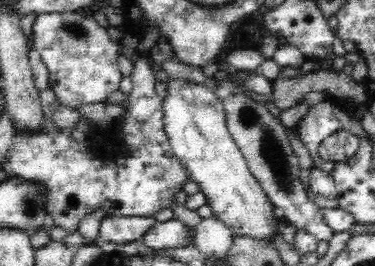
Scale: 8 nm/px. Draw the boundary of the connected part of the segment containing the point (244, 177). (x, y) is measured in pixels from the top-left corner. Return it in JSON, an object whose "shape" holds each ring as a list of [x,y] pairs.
{"shape":[[[171,80],[167,92],[169,96],[162,102],[162,123],[167,140],[189,173],[190,180],[199,185],[212,216],[229,227],[234,235],[267,241],[271,245],[286,223],[253,176],[231,136],[223,101],[212,89],[185,80]]]}

